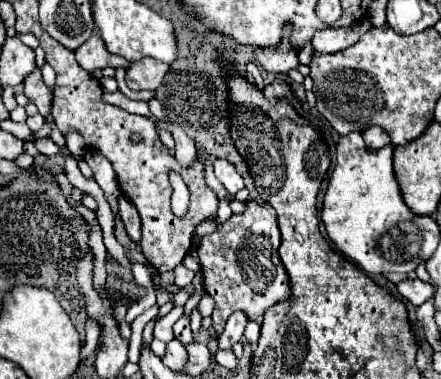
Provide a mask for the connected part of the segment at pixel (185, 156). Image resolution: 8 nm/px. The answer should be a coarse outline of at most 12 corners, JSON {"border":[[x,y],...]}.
{"border":[[170,123],[176,155],[182,167],[196,161],[194,141],[182,127]]}

